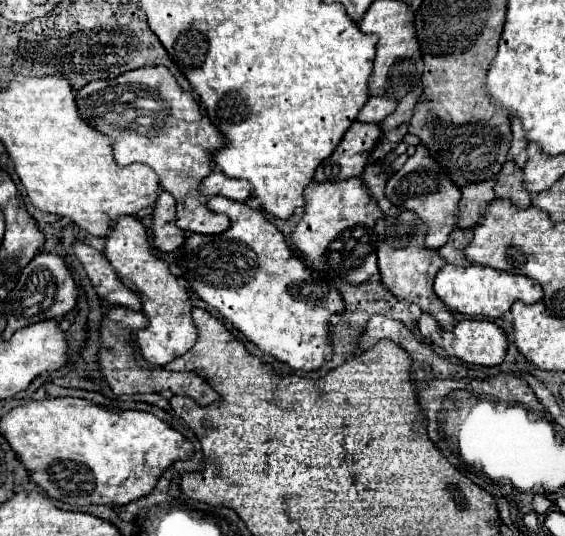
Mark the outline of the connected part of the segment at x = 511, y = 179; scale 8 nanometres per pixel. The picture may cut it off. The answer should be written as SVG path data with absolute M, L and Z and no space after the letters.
M513 162L503 164L495 182L495 194L497 198L511 200L517 208L531 206L531 194L521 186L521 168L517 168Z

